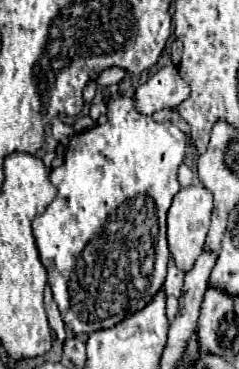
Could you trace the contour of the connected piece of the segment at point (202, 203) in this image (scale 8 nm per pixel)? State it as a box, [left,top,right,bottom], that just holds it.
[168,183,212,271]

